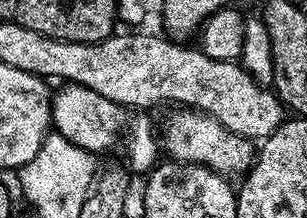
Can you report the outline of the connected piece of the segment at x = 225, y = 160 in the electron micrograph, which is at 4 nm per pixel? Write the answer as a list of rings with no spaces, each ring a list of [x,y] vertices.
[[[177,106],[166,112],[169,113],[165,116],[165,125],[159,128],[159,144],[168,159],[181,160],[185,164],[202,164],[226,178],[240,177],[253,167],[255,144],[248,136],[227,130],[227,126],[196,108]]]

